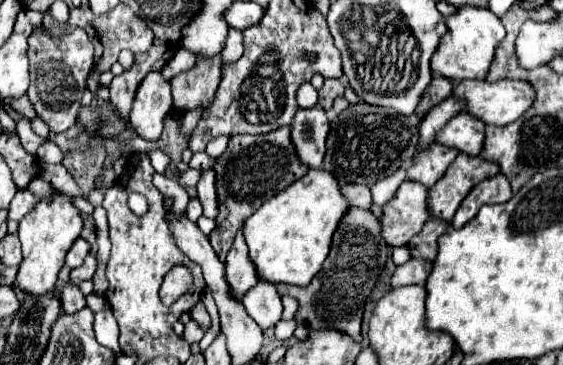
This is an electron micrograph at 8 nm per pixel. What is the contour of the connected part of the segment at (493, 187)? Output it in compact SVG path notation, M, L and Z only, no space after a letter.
M504 174L486 178L484 182L476 184L472 188L472 192L462 200L460 208L456 210L456 214L452 218L452 228L462 228L468 220L472 220L478 214L480 206L500 204L500 202L506 202L508 198L512 198L512 188Z

